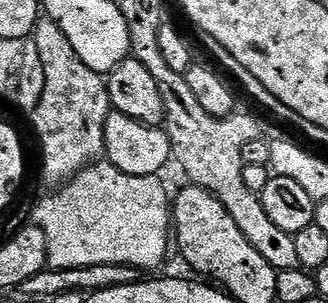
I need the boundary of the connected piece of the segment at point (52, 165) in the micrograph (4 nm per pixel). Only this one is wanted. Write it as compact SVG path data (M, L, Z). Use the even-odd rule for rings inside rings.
M38 18L31 40L39 47L46 77L43 97L38 108L31 112L31 119L45 154L45 175L61 185L104 156L105 126L111 110L109 85L102 72L92 71L79 61L75 49L71 49L71 41L67 41L67 33L53 19Z

